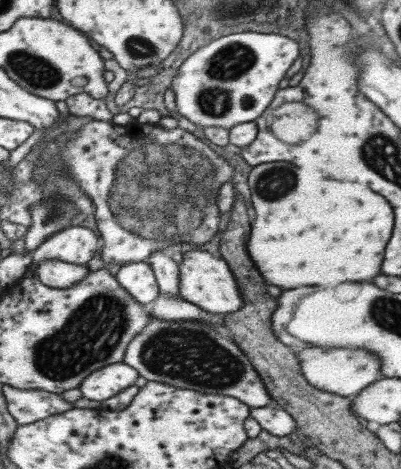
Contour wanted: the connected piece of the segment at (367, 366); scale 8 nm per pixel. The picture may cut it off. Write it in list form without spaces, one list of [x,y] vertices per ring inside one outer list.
[[[329,348],[298,349],[300,366],[303,375],[309,384],[317,390],[331,392],[341,397],[357,397],[369,385],[382,380],[382,360],[377,353],[371,353],[367,349]]]

